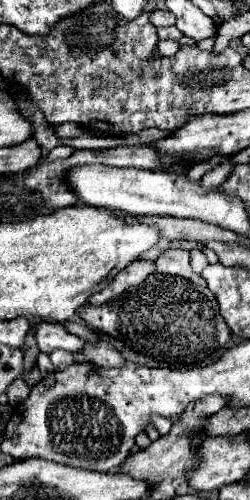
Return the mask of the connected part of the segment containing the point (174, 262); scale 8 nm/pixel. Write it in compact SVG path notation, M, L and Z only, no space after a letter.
M166 250L158 260L156 260L158 272L168 276L179 276L198 284L206 286L206 281L202 276L194 274L190 268L190 252L186 250Z

